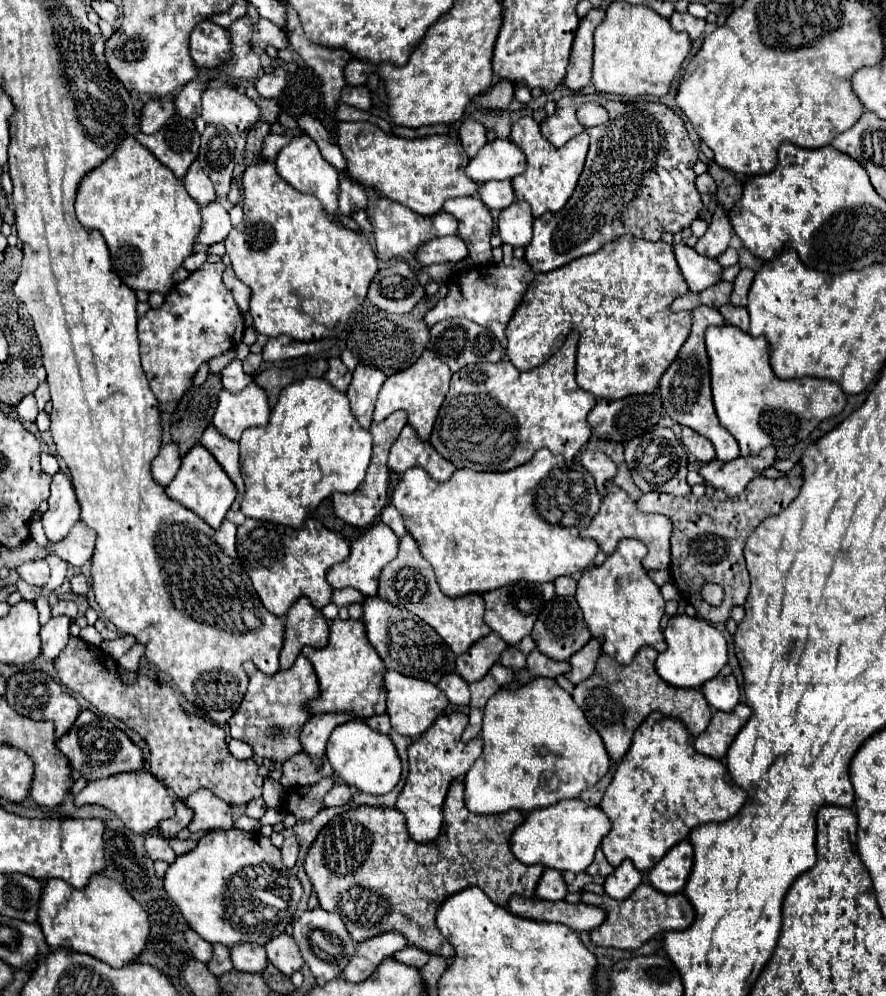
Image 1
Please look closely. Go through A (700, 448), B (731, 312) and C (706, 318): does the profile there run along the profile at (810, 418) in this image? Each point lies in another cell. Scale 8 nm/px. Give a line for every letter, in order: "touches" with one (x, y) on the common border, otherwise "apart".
A: apart
B: touches (737, 327)
C: touches (710, 388)

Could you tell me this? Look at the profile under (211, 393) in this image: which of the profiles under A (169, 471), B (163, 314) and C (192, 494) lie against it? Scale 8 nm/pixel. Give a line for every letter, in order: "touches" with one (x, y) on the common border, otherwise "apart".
A: touches (176, 448)
B: touches (183, 394)
C: touches (190, 449)

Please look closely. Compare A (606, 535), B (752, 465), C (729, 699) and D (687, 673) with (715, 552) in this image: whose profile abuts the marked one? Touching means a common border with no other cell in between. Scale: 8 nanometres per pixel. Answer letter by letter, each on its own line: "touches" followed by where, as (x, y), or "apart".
A: touches (670, 533)
B: touches (739, 492)
C: apart
D: touches (704, 619)

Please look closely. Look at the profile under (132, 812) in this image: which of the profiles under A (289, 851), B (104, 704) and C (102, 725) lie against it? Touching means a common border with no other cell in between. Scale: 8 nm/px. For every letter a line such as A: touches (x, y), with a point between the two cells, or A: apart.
A: apart
B: touches (157, 778)
C: touches (118, 773)

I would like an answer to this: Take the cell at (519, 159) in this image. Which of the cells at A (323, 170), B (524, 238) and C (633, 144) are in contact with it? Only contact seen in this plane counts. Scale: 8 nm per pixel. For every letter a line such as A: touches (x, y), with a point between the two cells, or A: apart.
A: apart
B: apart
C: apart

